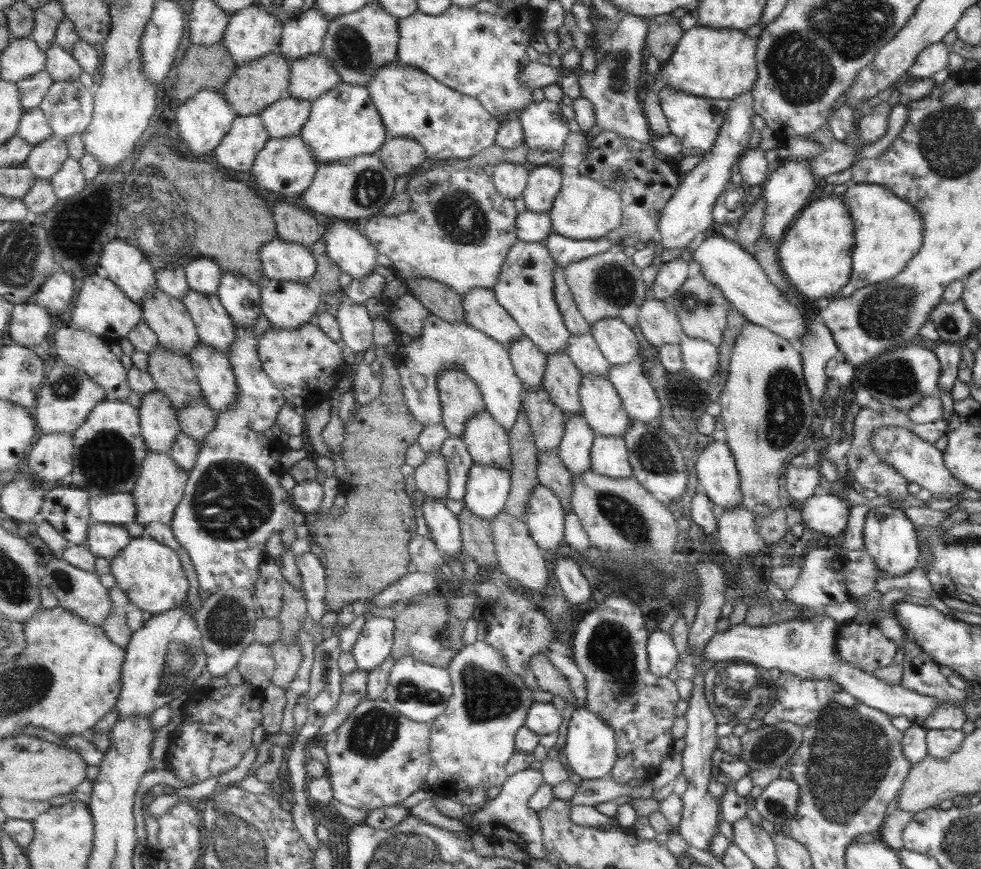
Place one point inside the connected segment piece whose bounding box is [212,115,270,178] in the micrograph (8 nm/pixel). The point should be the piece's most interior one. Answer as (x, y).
(238, 151)

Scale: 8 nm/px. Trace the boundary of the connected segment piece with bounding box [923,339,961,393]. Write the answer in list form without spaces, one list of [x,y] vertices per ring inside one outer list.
[[[928,339],[923,342],[923,346],[927,346],[938,358],[940,373],[937,388],[946,393],[951,391],[953,382],[957,378],[958,364],[961,362],[961,351],[958,344],[948,343],[947,341],[935,344],[935,342],[929,342]]]

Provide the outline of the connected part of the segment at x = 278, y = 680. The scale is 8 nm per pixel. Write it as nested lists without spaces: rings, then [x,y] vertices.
[[[279,639],[270,644],[276,660],[276,669],[273,673],[272,684],[288,689],[295,680],[301,664],[303,664],[303,650],[299,643],[286,643]]]

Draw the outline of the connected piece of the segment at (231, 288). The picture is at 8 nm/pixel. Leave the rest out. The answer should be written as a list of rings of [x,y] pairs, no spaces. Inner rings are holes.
[[[222,271],[217,295],[230,312],[236,326],[253,329],[257,318],[264,314],[261,287],[244,274]]]

